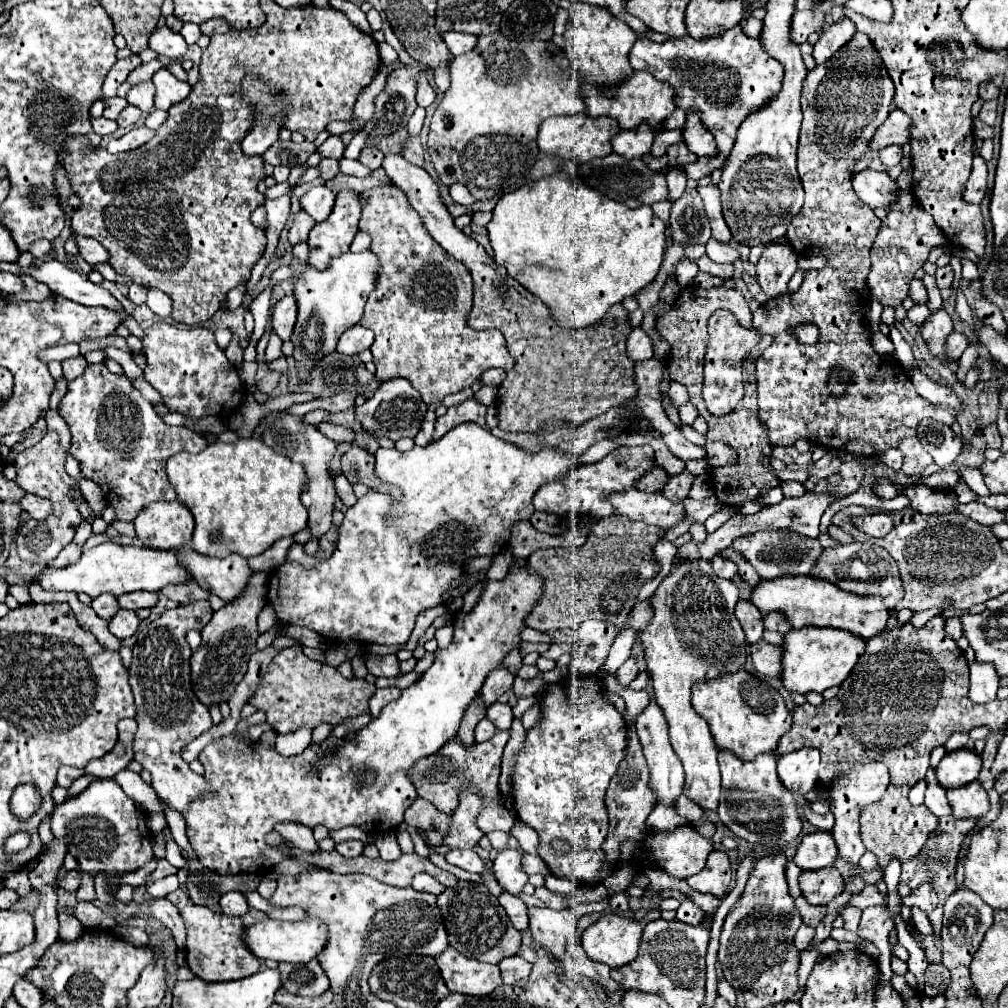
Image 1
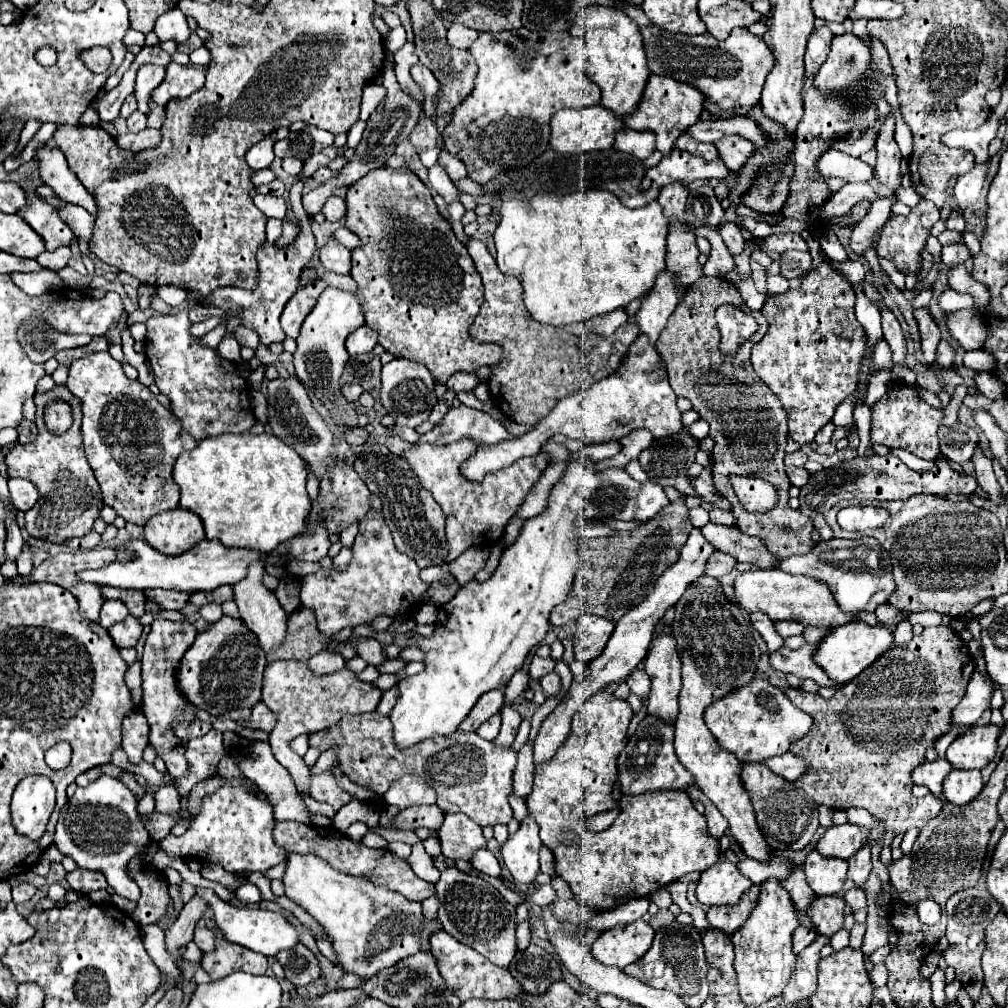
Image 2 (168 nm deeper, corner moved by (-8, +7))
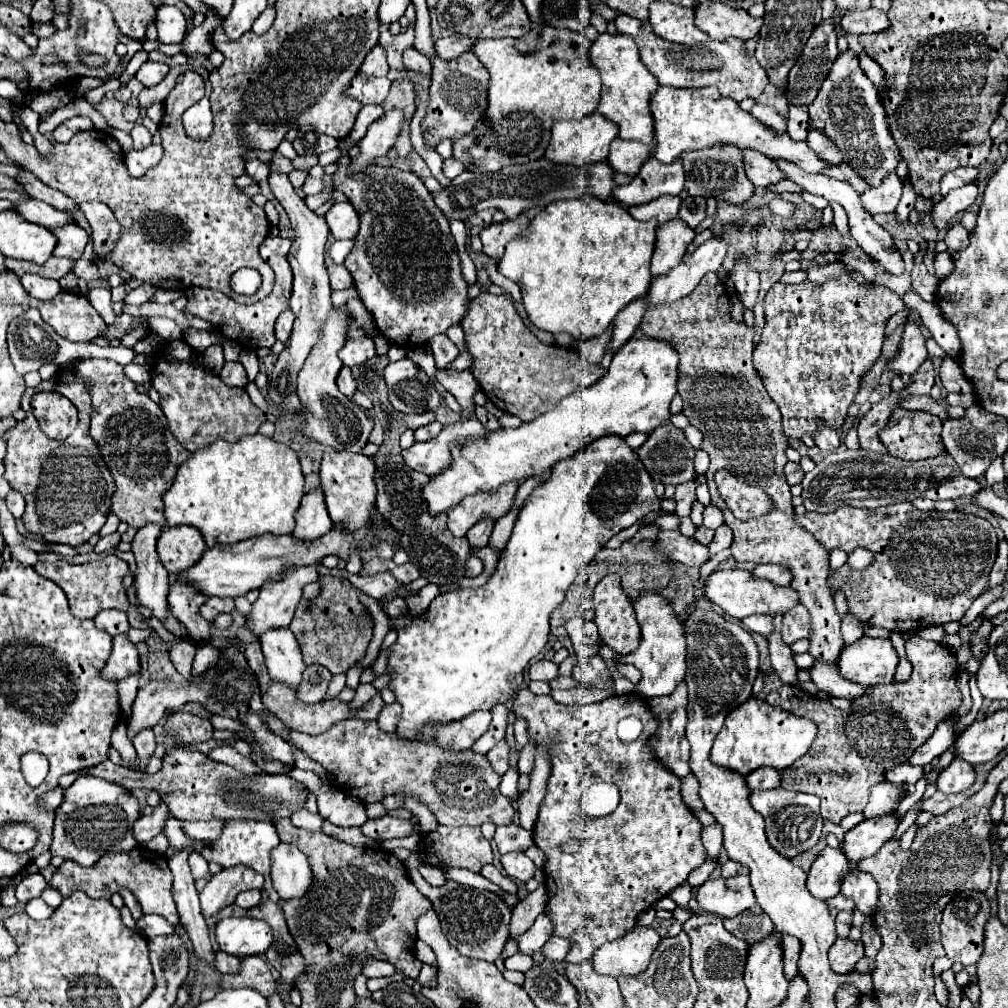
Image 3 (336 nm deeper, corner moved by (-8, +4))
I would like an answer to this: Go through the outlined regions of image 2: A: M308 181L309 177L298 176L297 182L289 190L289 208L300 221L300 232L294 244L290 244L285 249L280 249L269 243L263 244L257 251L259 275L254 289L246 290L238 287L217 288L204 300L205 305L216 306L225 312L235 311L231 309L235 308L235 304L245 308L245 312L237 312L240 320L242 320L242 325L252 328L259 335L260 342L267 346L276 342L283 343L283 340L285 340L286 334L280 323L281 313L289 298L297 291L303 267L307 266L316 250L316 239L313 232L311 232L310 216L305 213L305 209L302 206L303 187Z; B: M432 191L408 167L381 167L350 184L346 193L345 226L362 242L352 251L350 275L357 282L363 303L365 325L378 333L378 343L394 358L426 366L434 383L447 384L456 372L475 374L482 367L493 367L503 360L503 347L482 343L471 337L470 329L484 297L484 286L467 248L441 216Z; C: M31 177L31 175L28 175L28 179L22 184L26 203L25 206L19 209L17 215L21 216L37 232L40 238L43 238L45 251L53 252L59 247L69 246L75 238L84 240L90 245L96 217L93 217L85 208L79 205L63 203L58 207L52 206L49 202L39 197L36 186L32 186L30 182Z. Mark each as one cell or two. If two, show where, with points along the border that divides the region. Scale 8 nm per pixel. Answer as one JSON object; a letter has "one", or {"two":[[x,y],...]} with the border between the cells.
{"A":"one","B":"one","C":{"two":[[58,207],[60,217],[76,237]]}}

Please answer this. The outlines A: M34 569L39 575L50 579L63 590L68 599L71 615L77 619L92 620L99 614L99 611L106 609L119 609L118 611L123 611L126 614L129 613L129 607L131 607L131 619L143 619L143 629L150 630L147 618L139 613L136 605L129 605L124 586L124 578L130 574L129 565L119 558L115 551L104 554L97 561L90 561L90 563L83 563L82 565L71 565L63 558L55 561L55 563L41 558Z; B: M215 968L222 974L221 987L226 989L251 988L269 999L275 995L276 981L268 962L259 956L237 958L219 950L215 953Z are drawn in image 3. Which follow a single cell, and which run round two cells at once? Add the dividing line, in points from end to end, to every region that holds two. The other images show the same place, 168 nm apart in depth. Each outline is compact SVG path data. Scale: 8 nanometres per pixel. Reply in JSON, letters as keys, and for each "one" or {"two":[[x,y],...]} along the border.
{"A":"one","B":{"two":[[240,958],[239,970],[222,976]]}}

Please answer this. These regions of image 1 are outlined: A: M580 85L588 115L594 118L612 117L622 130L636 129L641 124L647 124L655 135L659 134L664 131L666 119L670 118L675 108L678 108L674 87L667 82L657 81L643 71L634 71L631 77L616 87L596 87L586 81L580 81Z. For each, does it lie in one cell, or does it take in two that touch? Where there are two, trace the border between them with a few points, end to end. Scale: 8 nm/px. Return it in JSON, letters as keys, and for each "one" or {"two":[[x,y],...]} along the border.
{"A":"one"}

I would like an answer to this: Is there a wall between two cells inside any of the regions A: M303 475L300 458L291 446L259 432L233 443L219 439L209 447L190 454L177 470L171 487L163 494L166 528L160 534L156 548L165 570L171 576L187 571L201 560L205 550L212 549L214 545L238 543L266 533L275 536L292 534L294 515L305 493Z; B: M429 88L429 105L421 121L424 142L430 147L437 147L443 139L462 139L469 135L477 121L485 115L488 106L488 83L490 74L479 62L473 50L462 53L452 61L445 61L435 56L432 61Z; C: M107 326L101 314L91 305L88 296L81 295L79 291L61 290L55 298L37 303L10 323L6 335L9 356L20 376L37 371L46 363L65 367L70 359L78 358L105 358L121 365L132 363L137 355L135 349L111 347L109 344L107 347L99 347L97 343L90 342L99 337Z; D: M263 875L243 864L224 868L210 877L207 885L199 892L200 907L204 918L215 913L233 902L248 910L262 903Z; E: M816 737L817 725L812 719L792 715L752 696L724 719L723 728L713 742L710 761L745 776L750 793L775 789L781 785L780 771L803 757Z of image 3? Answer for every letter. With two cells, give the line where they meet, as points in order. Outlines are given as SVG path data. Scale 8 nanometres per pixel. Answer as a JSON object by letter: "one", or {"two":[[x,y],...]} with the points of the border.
{"A":{"two":[[166,528],[178,524],[194,526],[200,532],[204,543],[208,547]]},"B":"one","C":{"two":[[37,305],[41,317],[60,336],[69,340],[89,342]]},"D":{"two":[[259,890],[243,890],[234,901]]},"E":{"two":[[779,771],[773,766],[760,766],[745,776]]}}

